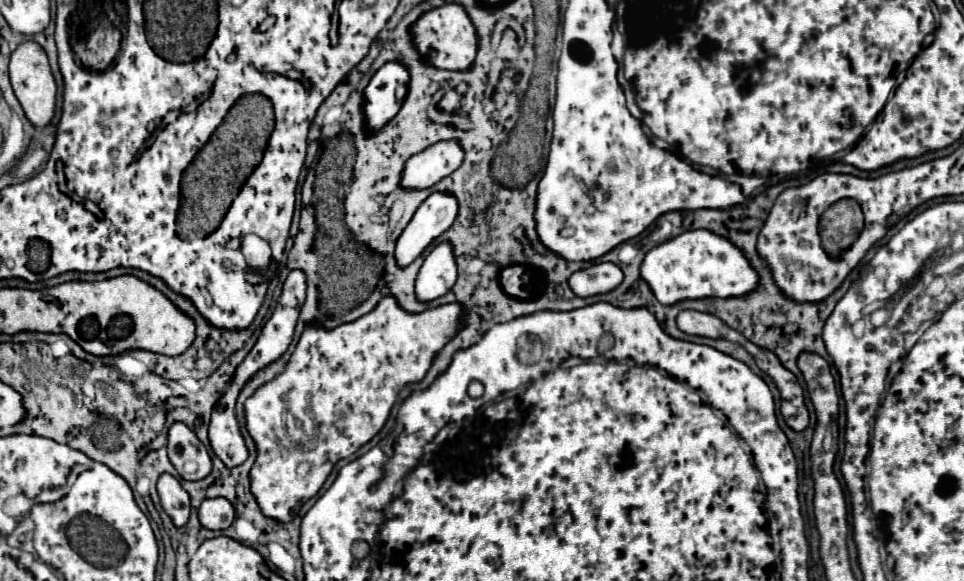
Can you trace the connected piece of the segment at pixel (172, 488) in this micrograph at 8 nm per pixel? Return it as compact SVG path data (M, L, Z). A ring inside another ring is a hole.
M161 474L161 478L157 480L157 492L163 510L173 518L175 526L185 526L189 520L189 496L179 484L179 480L171 474Z

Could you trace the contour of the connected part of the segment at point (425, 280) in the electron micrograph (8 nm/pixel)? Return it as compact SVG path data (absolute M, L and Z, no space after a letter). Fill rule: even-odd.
M441 242L433 246L433 250L429 252L419 270L415 282L417 300L429 302L447 294L453 288L455 280L457 280L457 262L453 246L449 242Z

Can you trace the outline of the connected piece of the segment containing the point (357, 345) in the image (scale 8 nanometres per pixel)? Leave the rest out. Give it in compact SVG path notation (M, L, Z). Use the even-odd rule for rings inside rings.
M391 294L383 296L371 312L333 330L325 330L317 320L313 320L303 330L285 370L271 382L265 382L253 392L253 396L245 400L247 430L257 446L257 460L249 472L249 478L251 492L261 512L279 522L291 522L299 512L301 504L321 490L333 466L341 458L355 454L363 444L367 444L375 434L381 432L399 390L411 382L421 382L425 378L433 358L449 340L457 336L457 332L463 328L463 322L465 308L457 302L443 304L441 308L429 308L423 312L407 312L397 304L395 296ZM301 462L311 462L311 470L305 477L297 472Z

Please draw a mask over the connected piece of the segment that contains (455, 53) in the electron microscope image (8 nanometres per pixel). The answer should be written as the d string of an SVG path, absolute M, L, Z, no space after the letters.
M443 4L441 8L433 8L425 12L413 26L411 26L413 42L419 50L419 54L431 62L435 68L443 70L455 70L463 72L473 66L475 54L477 54L477 30L467 16L465 8L461 4Z

